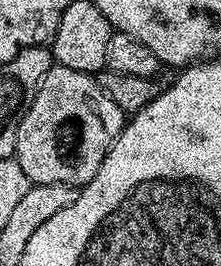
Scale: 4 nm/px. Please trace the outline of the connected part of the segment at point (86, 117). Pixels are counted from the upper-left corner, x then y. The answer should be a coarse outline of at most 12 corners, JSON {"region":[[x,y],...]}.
{"region":[[55,65],[17,130],[30,184],[80,189],[125,112]]}

